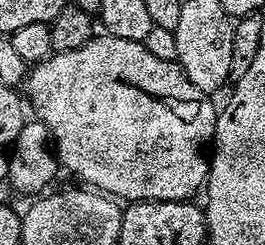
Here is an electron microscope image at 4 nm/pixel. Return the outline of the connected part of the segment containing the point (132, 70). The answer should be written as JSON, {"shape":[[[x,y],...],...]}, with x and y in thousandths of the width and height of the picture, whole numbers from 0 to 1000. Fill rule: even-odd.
{"shape":[[[404,143],[351,147],[347,163],[332,167],[309,192],[294,192],[279,208],[234,208],[230,216],[200,212],[196,229],[177,249],[151,249],[143,261],[117,269],[106,286],[98,318],[98,367],[106,363],[106,396],[98,380],[98,412],[128,457],[132,490],[155,494],[181,527],[185,563],[208,604],[215,645],[245,694],[260,690],[279,718],[291,722],[291,743],[313,747],[321,759],[343,763],[396,796],[419,796],[426,808],[449,812],[468,829],[509,829],[517,820],[702,820],[736,808],[736,788],[774,767],[785,731],[785,661],[792,653],[789,629],[777,612],[789,604],[800,547],[815,535],[815,465],[823,457],[819,433],[800,433],[804,400],[789,384],[747,371],[747,355],[732,355],[732,339],[717,339],[717,322],[702,322],[702,306],[679,286],[675,261],[660,249],[630,249],[626,241],[596,241],[581,224],[566,224],[566,208],[551,208],[551,192],[525,167],[494,167],[491,159],[445,159],[442,151],[415,151]]]}

